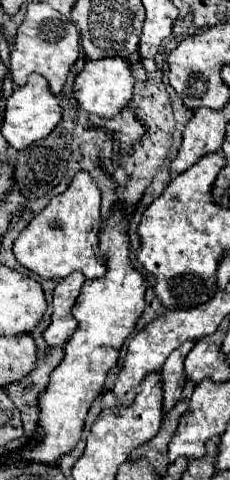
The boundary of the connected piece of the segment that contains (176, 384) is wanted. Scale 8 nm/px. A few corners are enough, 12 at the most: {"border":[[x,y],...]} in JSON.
{"border":[[195,342],[177,348],[161,368],[163,414],[181,396],[183,360]]}

